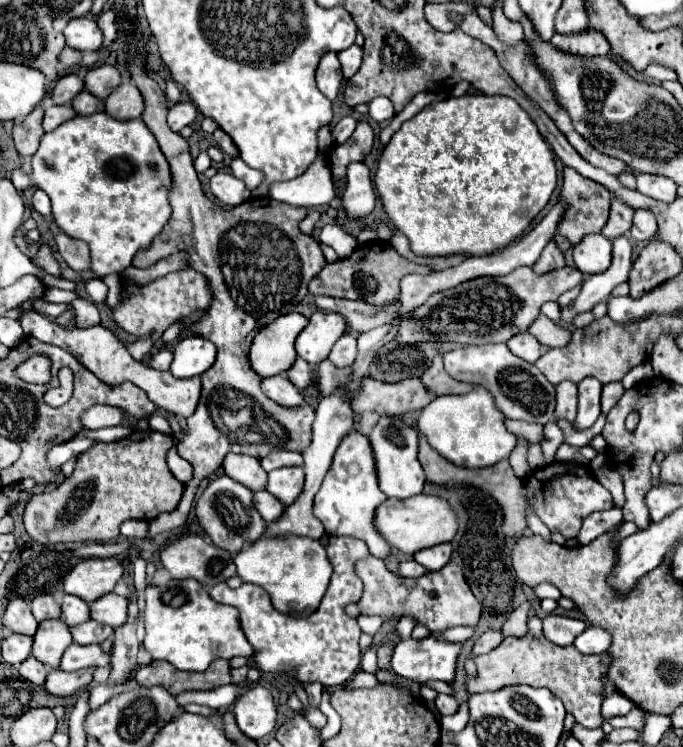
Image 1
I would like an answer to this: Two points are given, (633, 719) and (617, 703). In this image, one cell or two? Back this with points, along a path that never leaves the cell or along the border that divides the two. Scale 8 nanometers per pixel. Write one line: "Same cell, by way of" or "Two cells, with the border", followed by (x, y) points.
Two cells, with the border (609, 721), (612, 718), (617, 718), (618, 716), (628, 714), (628, 712), (631, 712), (635, 707)

